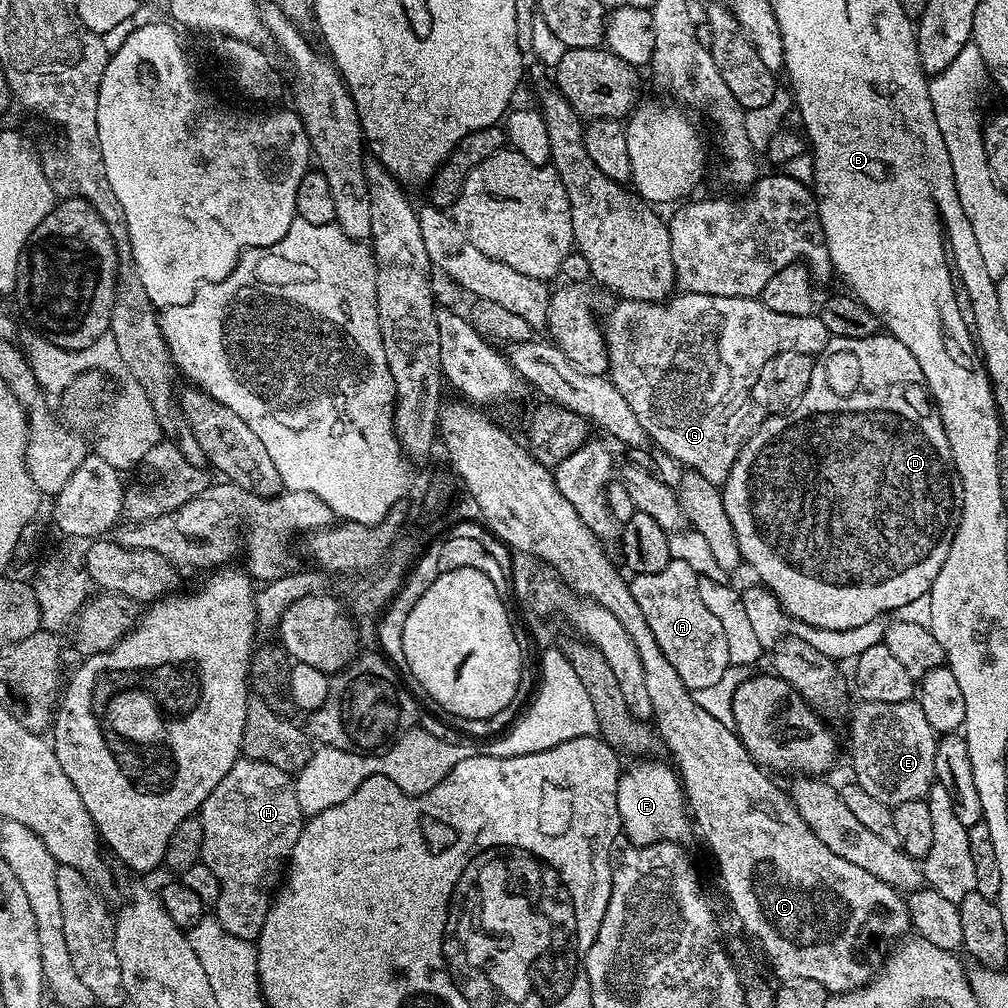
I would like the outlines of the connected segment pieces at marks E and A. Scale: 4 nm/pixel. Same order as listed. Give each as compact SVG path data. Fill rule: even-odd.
M919 699L906 702L860 702L851 709L852 772L855 783L878 798L878 802L895 806L927 797L936 778L934 754L938 733L926 722Z
M674 558L658 574L635 575L629 581L631 594L659 649L691 692L716 684L731 665L723 627L699 597L699 579L699 573L688 561Z

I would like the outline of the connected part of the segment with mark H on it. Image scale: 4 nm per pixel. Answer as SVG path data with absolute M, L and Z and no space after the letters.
M236 760L230 774L202 802L198 819L202 828L200 859L218 878L220 887L214 918L234 938L259 941L286 861L306 819L298 806L293 777L278 766L270 766L270 762Z

